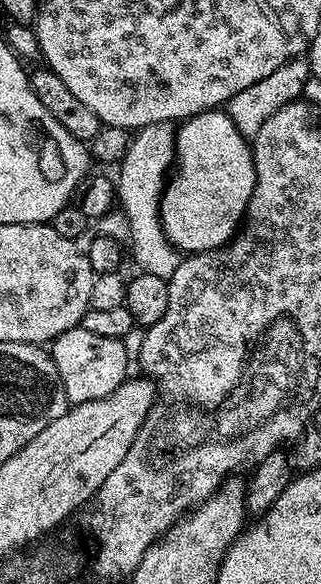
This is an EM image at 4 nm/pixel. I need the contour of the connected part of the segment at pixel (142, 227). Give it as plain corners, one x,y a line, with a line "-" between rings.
158,122
157,124
149,124
148,126
143,126
141,129
134,131
130,135
130,142
127,145
127,151
120,161
117,163
117,169
119,169
119,178
117,177
117,202
121,207
123,205
123,210
121,210
122,217
127,219
127,230
129,235
131,234
131,250
129,246
129,254
135,257
135,262
139,265
138,269
145,274
152,274
153,276
161,276
162,278
171,278
175,269
179,267
181,261
180,251
176,250
170,242
167,241
166,236
163,235
163,225
159,219
159,201
163,195
163,187
166,186
168,177
175,165
175,131
177,129
176,123
174,122

